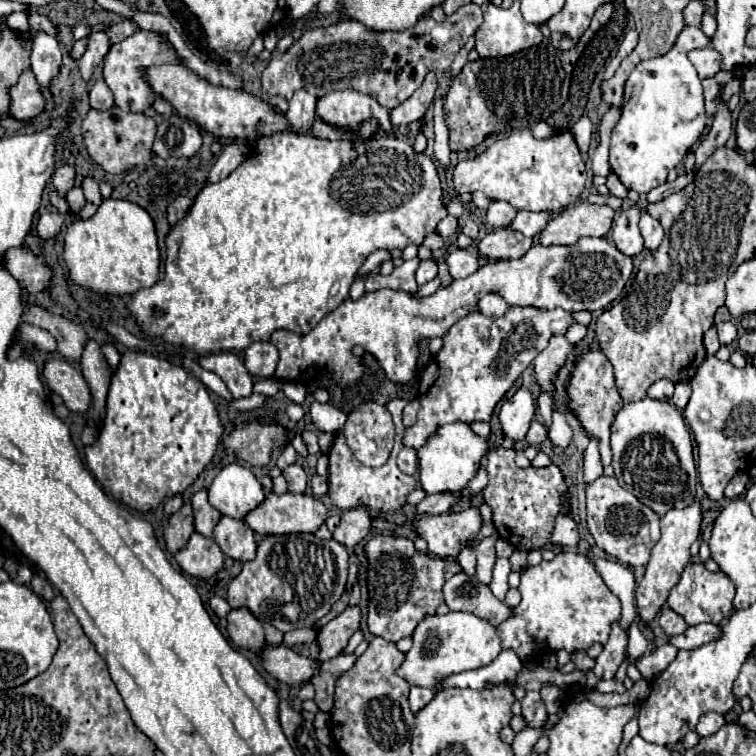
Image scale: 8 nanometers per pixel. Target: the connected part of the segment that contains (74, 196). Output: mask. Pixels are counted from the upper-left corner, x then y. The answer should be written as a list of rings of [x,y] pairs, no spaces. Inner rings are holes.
[[[74,186],[68,194],[66,194],[66,200],[70,204],[70,210],[72,212],[78,212],[80,208],[84,208],[86,200],[84,200],[84,194],[82,194],[82,188],[80,186]]]

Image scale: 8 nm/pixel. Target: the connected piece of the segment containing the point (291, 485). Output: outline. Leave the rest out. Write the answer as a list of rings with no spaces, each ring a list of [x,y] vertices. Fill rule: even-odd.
[[[298,464],[288,466],[282,474],[288,480],[288,492],[296,492],[296,494],[304,494],[306,492],[308,478],[306,478],[306,472]]]

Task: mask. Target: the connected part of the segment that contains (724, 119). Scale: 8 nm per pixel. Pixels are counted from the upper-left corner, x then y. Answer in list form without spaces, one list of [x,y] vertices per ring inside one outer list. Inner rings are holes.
[[[720,102],[718,104],[718,112],[714,114],[714,122],[712,122],[712,128],[708,132],[708,136],[700,142],[700,146],[694,150],[694,156],[696,156],[696,168],[700,164],[704,164],[704,160],[708,160],[708,156],[726,144],[726,140],[730,138],[730,132],[732,132],[732,120],[730,120],[730,110],[726,106],[726,102]]]

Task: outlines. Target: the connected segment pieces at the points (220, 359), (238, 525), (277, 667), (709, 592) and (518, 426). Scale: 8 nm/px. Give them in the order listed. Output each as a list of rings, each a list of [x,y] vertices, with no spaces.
[[[222,352],[222,354],[214,354],[210,358],[206,356],[206,358],[200,358],[200,366],[210,372],[216,372],[222,378],[222,382],[228,386],[228,390],[232,392],[234,398],[244,398],[252,392],[254,378],[244,368],[244,364],[238,360],[236,354]]]
[[[224,516],[214,528],[214,540],[222,552],[234,560],[250,562],[256,558],[254,532],[242,520]]]
[[[266,646],[260,658],[264,668],[286,684],[306,684],[320,672],[316,660],[300,656],[286,646]]]
[[[694,562],[694,564],[688,564],[684,568],[680,582],[670,590],[668,606],[674,612],[678,612],[688,626],[696,626],[696,624],[702,624],[702,622],[720,624],[724,618],[728,618],[728,612],[734,610],[734,604],[732,604],[734,594],[736,594],[736,586],[726,574],[708,572],[702,566],[702,562]]]
[[[522,386],[500,408],[500,424],[504,434],[512,440],[524,440],[534,416],[536,416],[534,396],[528,388]]]

